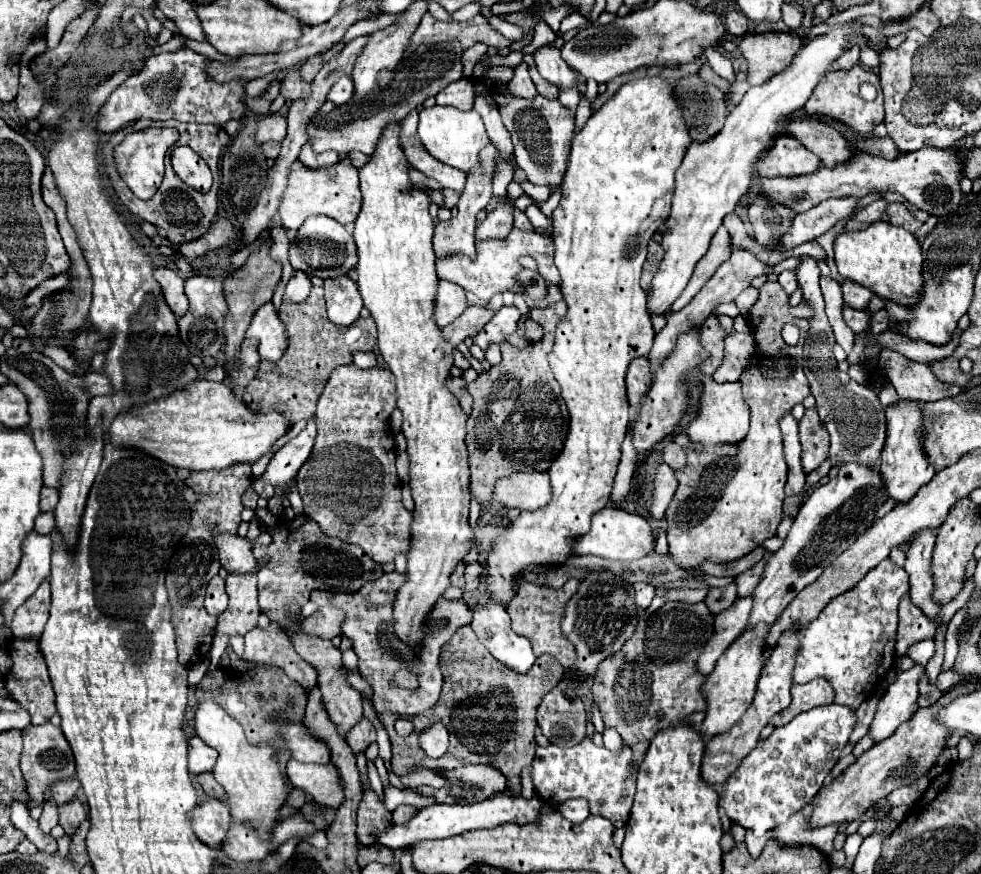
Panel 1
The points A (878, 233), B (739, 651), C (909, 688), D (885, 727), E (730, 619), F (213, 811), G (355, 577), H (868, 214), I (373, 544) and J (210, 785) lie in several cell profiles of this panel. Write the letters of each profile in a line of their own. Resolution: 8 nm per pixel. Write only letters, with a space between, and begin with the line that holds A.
A
B
C D
E
F
G
H
I
J

